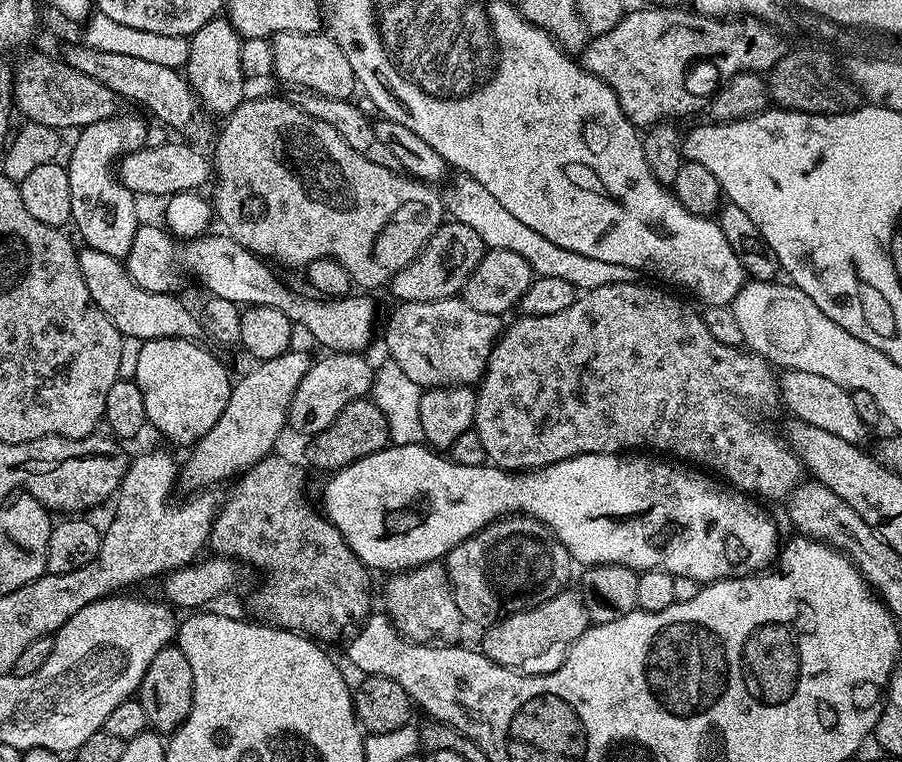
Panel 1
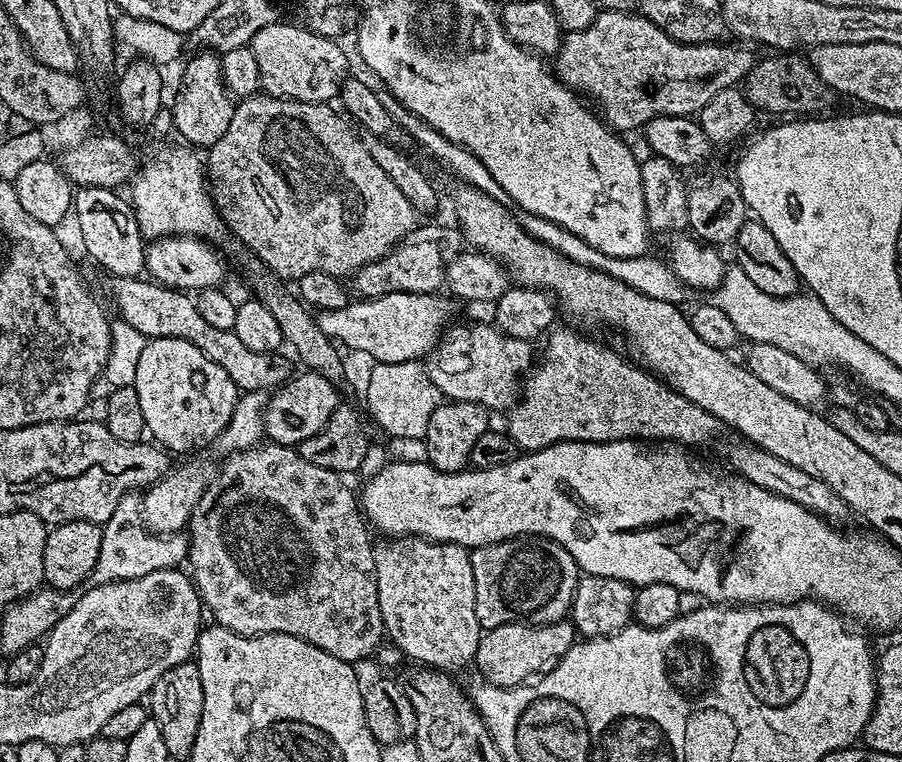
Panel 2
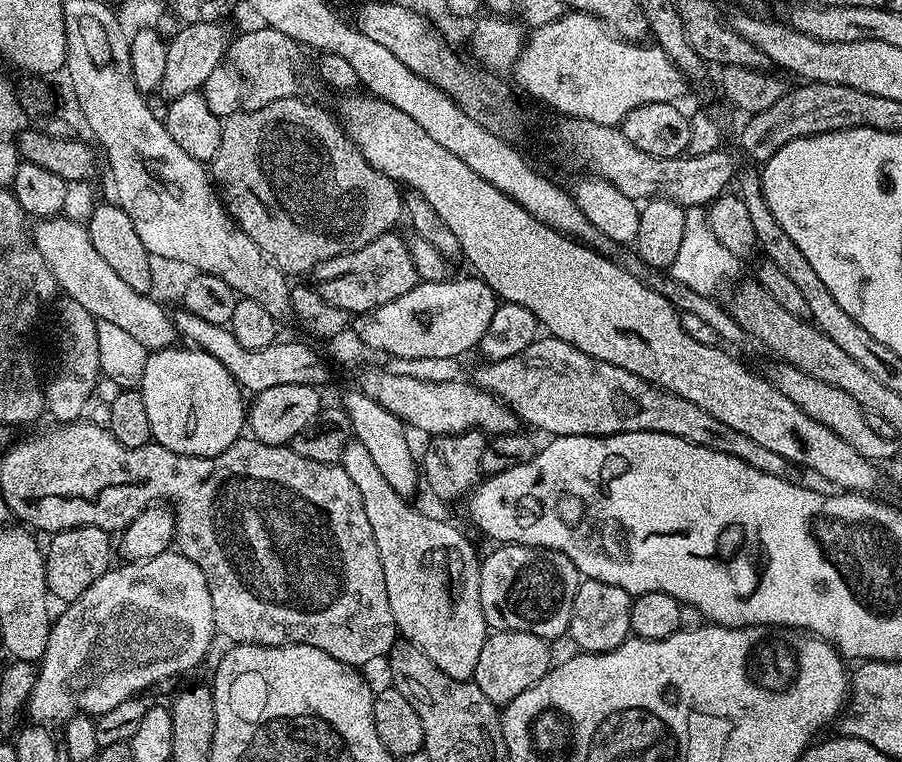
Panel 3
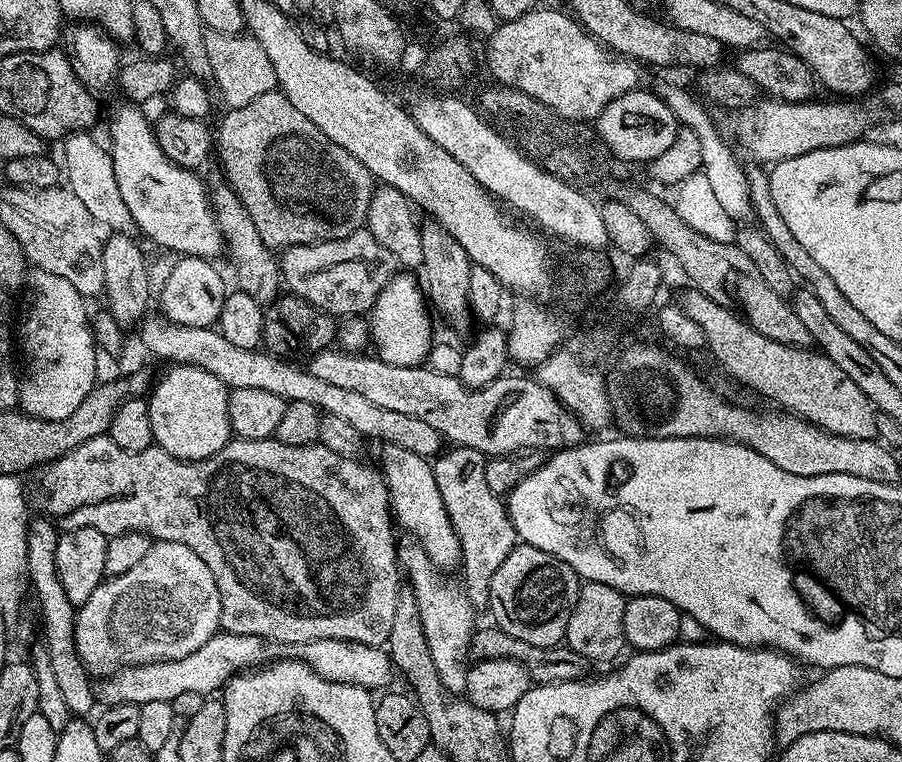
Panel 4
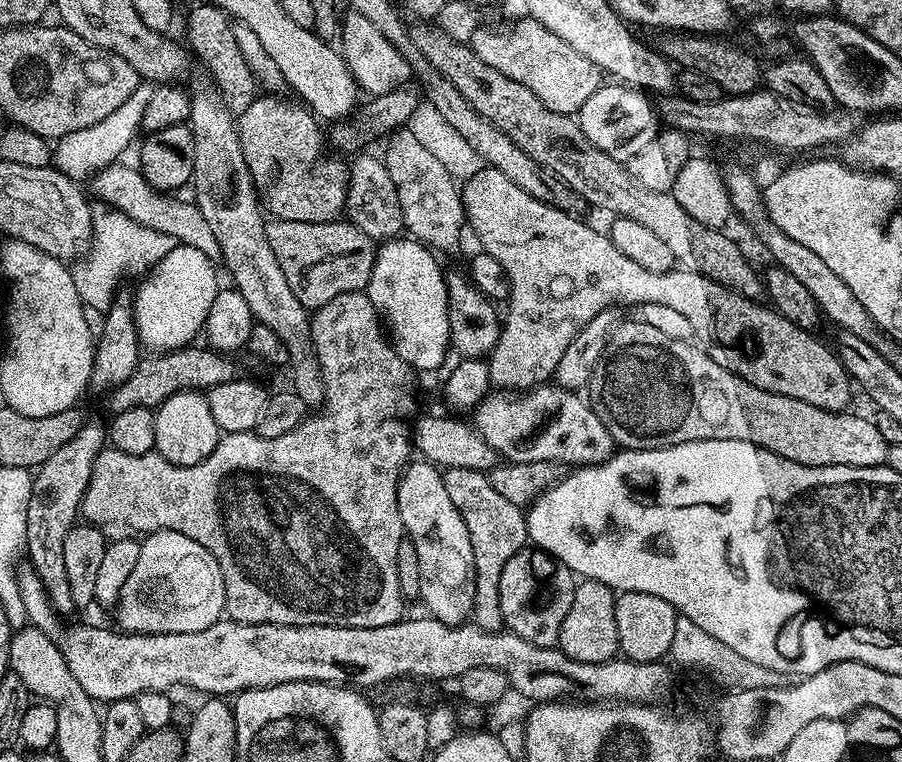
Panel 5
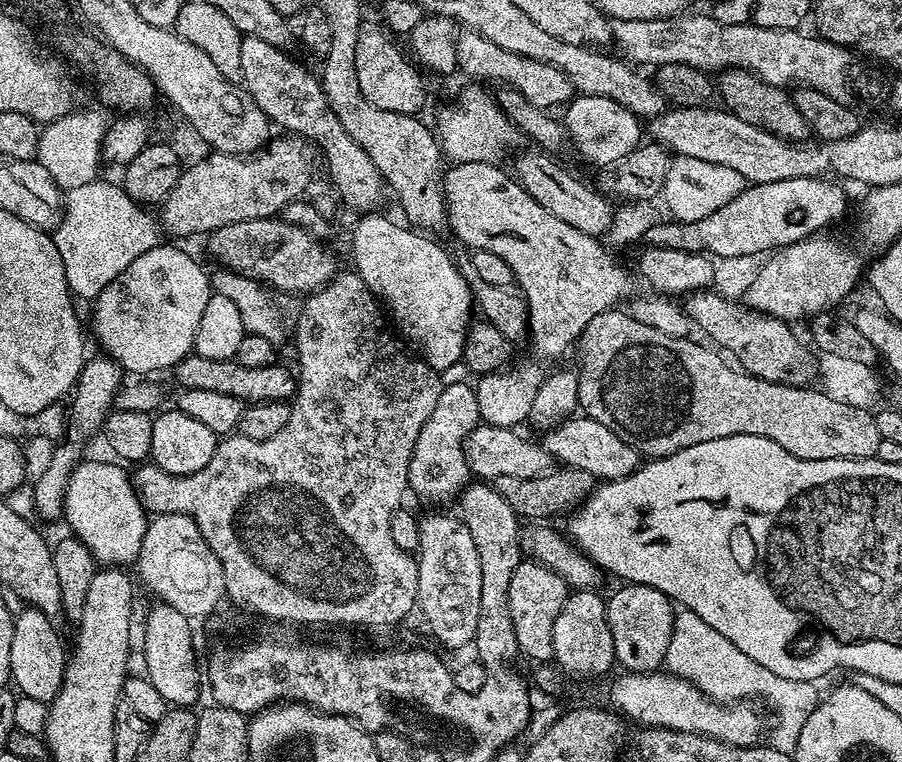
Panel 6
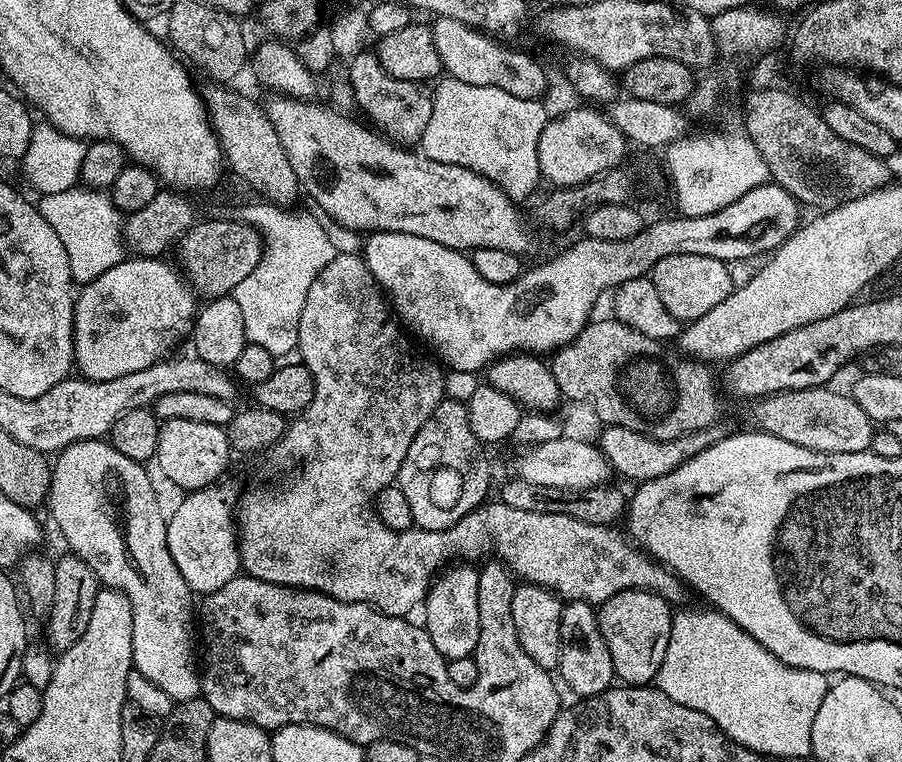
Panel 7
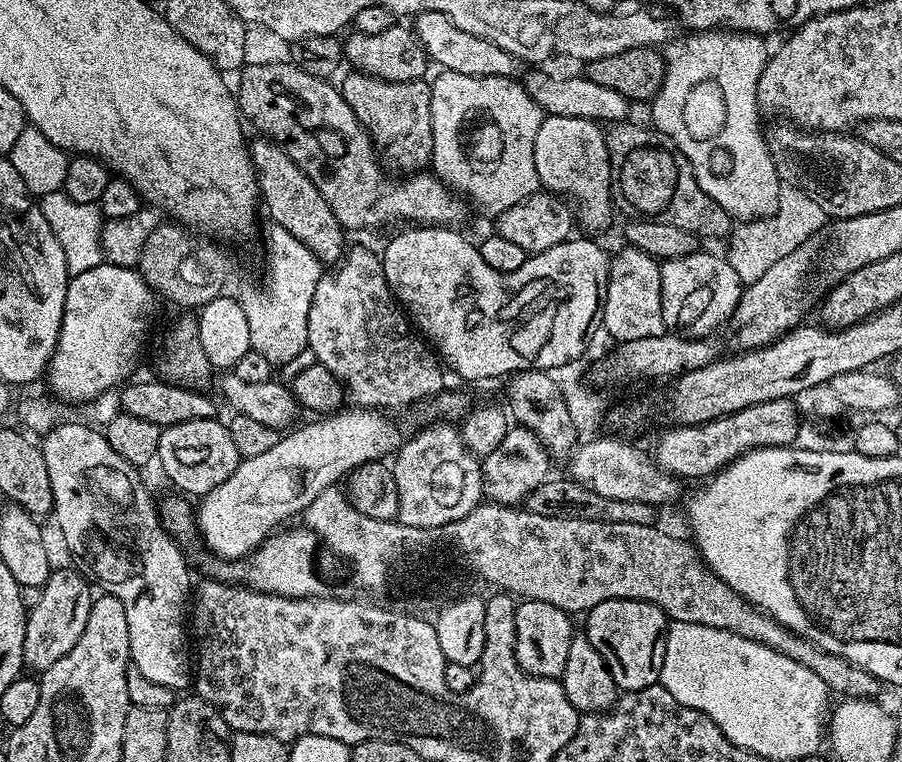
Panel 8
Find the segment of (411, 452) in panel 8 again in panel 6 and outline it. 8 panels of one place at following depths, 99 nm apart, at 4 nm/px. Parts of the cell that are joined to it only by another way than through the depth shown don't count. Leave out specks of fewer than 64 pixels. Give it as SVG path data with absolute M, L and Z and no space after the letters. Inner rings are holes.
M445 383L438 394L438 402L434 405L434 411L430 413L430 418L426 418L426 426L422 426L422 434L418 434L418 442L414 446L410 458L406 483L412 487L414 495L421 496L422 499L436 504L432 506L444 506L440 504L446 503L447 500L455 501L459 497L470 483L468 459L464 453L464 440L476 429L479 423L481 423L481 418L478 414L478 398L475 387L471 383Z

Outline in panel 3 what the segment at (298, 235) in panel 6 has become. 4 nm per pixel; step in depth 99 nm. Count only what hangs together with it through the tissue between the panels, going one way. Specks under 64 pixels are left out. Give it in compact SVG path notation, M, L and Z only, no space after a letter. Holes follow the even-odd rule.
M396 230L387 232L358 250L343 252L316 265L314 269L316 292L322 294L322 298L326 298L326 302L330 302L330 306L338 306L350 314L372 312L378 306L382 306L394 298L402 298L402 294L406 294L406 290L410 290L418 283L418 277L414 268L414 258L410 258L408 241L403 235L400 237L398 233L399 231Z

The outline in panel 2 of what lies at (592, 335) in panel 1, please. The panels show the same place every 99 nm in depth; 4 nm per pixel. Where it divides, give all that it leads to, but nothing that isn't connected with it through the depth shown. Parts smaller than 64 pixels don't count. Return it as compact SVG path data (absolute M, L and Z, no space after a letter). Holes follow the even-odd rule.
M556 326L547 333L544 344L544 357L539 357L538 363L523 377L522 387L518 393L518 399L512 405L508 416L508 428L506 434L516 443L517 449L521 453L537 452L551 444L562 444L564 442L582 442L583 444L605 444L606 442L614 442L615 440L639 440L641 442L671 442L681 446L693 446L692 444L704 444L707 440L712 440L716 436L716 431L721 431L722 425L719 420L715 420L706 410L702 410L702 406L698 406L694 402L690 402L684 395L677 392L675 388L664 383L659 376L648 371L647 368L639 363L627 360L624 356L619 356L612 348L607 348L604 344L599 344L596 340L591 340L588 336L583 336L583 331L577 330L575 327L560 328Z

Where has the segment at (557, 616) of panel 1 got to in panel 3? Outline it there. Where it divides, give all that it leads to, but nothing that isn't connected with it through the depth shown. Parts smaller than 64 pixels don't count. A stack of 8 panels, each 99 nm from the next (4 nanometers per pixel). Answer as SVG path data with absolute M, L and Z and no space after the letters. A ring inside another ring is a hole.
M493 631L487 637L482 652L478 657L478 664L474 675L474 682L486 698L497 706L507 706L518 694L530 690L553 667L552 652L549 641L538 634L525 632Z

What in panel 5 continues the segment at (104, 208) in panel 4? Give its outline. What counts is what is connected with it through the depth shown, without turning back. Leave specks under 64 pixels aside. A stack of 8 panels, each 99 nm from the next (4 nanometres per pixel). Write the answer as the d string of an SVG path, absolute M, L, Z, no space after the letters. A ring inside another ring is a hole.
M124 162L111 164L97 172L91 179L91 184L95 194L102 200L101 203L125 213L134 221L152 230L176 237L181 244L198 249L206 240L204 232L212 231L193 201L182 200L174 194L157 192L149 186L139 169L133 165L126 166Z

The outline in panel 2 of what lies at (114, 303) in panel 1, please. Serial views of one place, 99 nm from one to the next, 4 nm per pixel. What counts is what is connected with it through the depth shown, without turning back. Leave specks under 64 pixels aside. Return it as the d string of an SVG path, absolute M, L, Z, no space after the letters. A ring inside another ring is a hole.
M117 277L111 283L112 296L120 312L121 321L130 324L143 336L153 340L182 338L198 346L198 350L202 350L202 354L206 354L210 362L218 362L218 366L222 366L222 370L230 374L230 382L234 382L234 386L241 393L267 393L269 390L279 388L281 384L287 384L292 379L294 369L292 369L291 359L288 361L280 352L246 350L246 346L239 340L236 332L218 330L210 326L210 322L202 318L198 306L189 293L179 288L166 288L162 284L139 277Z

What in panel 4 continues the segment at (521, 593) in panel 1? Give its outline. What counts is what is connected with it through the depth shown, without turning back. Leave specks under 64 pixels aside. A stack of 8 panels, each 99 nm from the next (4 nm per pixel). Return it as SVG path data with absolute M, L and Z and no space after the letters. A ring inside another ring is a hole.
M523 542L517 543L510 554L506 554L506 562L498 566L494 578L490 582L490 598L487 611L492 612L495 627L502 629L514 638L522 638L522 642L530 642L530 646L539 648L555 648L564 640L564 631L570 622L570 614L576 605L580 593L581 579L562 558L554 558L554 554L546 554L546 550L538 550Z

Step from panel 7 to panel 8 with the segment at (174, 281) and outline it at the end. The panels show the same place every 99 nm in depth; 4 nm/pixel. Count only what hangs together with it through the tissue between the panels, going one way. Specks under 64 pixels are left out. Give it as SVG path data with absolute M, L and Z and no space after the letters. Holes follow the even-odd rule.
M103 262L93 269L86 270L85 273L71 277L66 290L66 306L62 314L58 342L46 373L46 381L48 380L49 386L52 387L51 395L62 402L90 402L96 396L123 385L133 375L131 372L140 360L144 339L147 338L148 331L152 328L152 319L156 316L156 303L156 293L140 277L136 268L123 268Z

